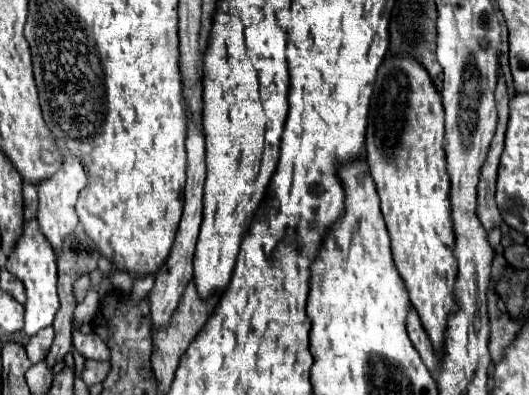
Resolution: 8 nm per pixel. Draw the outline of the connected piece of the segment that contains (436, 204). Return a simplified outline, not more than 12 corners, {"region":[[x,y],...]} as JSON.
{"region":[[377,73],[367,165],[437,357],[457,259],[441,97]]}

